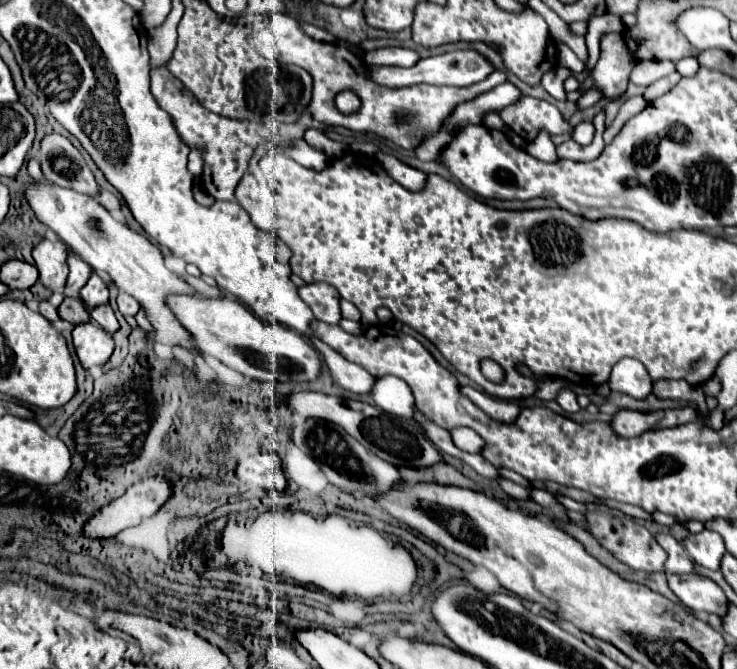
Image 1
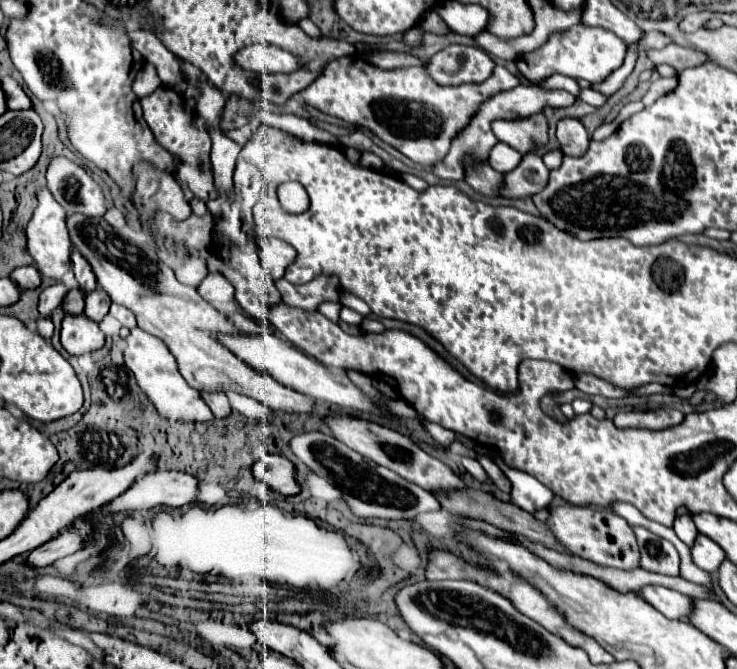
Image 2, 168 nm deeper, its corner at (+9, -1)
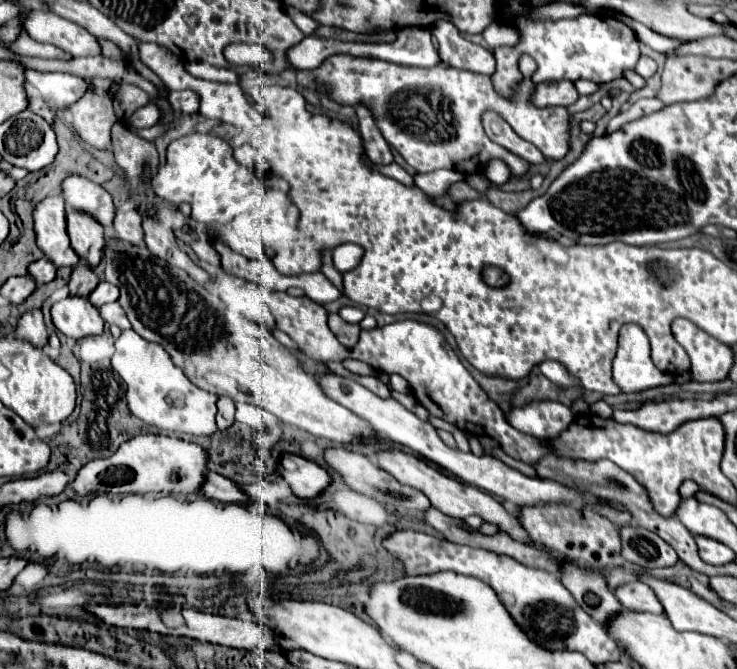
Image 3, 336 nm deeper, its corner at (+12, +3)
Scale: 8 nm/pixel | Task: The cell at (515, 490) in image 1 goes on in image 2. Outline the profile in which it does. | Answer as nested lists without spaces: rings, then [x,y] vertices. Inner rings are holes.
[[[461,457],[461,465],[463,465],[477,481],[485,481],[485,479],[487,479],[487,473],[483,471],[483,467],[481,467],[475,459],[471,459],[471,457]]]

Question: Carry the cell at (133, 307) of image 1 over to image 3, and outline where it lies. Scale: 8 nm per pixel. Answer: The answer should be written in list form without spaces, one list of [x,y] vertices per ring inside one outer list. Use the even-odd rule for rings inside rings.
[[[108,303],[100,309],[100,315],[104,321],[108,321],[110,325],[118,325],[120,329],[128,329],[130,327],[130,321],[124,313],[124,309],[118,305],[118,303]]]

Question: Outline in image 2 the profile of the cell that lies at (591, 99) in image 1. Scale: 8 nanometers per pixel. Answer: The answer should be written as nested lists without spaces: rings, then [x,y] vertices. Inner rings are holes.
[[[629,44],[628,47],[623,65],[614,71],[604,82],[599,83],[599,85],[593,85],[595,91],[601,91],[603,95],[613,95],[615,91],[621,89],[621,85],[633,71],[638,58],[638,44]]]

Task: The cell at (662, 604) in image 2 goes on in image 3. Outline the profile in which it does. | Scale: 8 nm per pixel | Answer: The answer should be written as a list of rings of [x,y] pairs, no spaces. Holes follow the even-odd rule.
[[[632,581],[628,585],[622,585],[620,589],[616,589],[616,597],[626,609],[648,611],[656,615],[664,613],[664,607],[660,605],[656,593],[642,581]]]

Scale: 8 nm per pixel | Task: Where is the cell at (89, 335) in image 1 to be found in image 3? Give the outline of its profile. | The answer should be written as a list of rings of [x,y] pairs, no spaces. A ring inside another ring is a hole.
[[[66,297],[52,305],[52,321],[60,333],[70,339],[82,339],[88,335],[102,335],[104,319],[98,309],[84,297]]]

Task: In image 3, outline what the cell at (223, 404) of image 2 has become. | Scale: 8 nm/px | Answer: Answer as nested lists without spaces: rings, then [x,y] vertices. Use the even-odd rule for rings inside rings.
[[[220,397],[216,405],[218,405],[216,413],[218,429],[228,429],[234,423],[234,401],[230,397]]]

